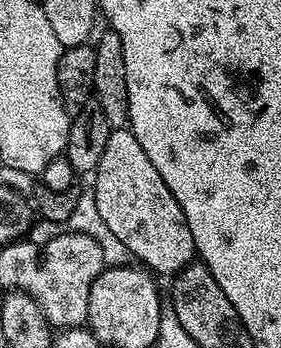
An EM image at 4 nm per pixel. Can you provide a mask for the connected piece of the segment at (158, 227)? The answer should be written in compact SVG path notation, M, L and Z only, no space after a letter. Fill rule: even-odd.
M110 130L107 149L103 149L103 157L99 157L99 165L92 179L91 190L94 193L96 208L99 209L101 225L115 235L120 246L125 246L138 259L134 259L138 264L144 265L158 276L172 277L194 262L197 246L191 237L191 229L187 229L183 209L179 201L175 201L171 189L167 189L163 177L159 177L159 169L151 165L151 157L143 153L143 145L139 145L132 131Z

